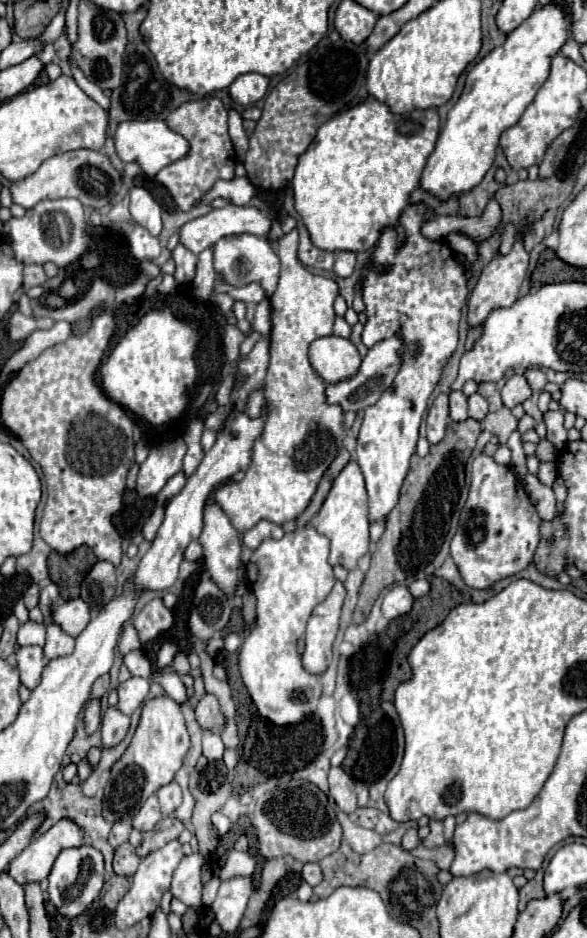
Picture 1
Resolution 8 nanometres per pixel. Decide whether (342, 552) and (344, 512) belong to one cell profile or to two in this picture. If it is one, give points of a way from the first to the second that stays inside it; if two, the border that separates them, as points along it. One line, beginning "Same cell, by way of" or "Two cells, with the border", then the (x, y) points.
Same cell, by way of (339, 525)

